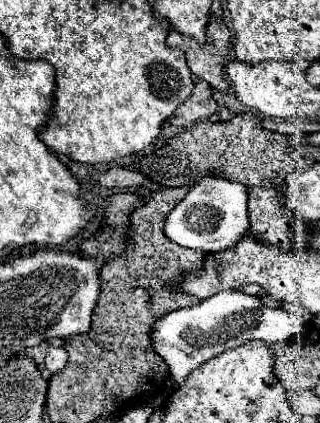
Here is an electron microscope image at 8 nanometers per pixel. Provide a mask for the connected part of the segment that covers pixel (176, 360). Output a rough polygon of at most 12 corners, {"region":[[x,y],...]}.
{"region":[[214,300],[168,312],[150,346],[174,386],[250,340],[298,336],[302,322],[260,300]]}

